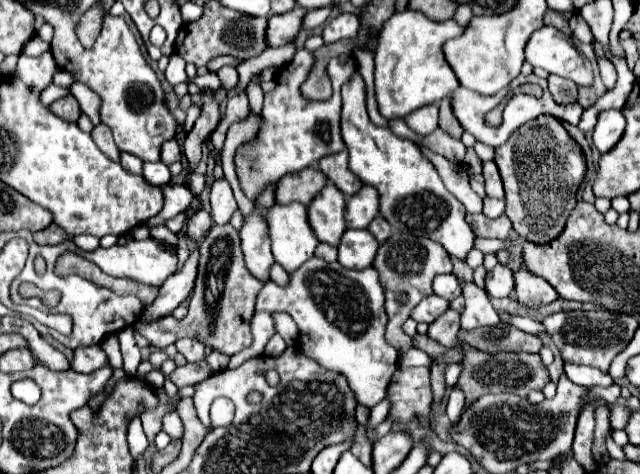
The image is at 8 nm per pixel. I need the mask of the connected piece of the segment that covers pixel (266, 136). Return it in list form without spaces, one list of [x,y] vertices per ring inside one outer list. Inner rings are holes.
[[[302,48],[300,54],[292,58],[286,66],[282,66],[276,74],[276,90],[264,96],[264,108],[262,108],[262,130],[256,142],[250,142],[248,146],[240,146],[236,150],[236,172],[240,186],[244,194],[252,200],[256,194],[262,192],[262,188],[270,182],[278,182],[282,176],[298,172],[306,166],[312,166],[320,158],[328,154],[336,154],[344,150],[344,140],[340,134],[340,88],[346,84],[346,80],[356,72],[356,60],[354,56],[336,56],[328,64],[328,76],[334,86],[334,94],[326,102],[312,102],[306,100],[300,94],[300,84],[310,74],[310,50]],[[320,132],[326,132],[326,142],[322,140]]]

